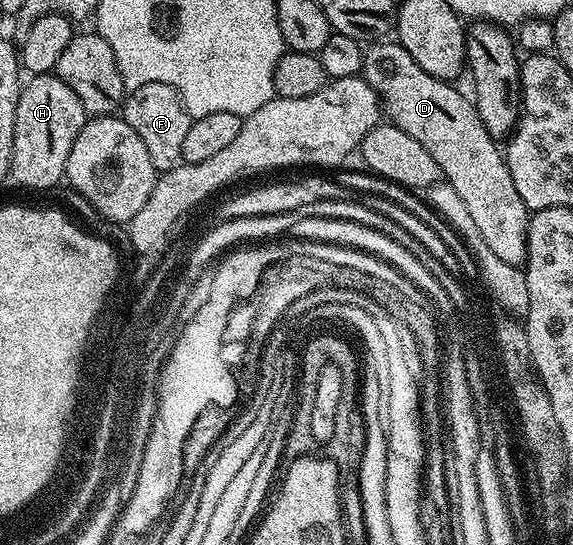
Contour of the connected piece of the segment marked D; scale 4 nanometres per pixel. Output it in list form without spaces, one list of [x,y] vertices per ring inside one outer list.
[[[378,41],[373,44],[374,47],[365,52],[364,58],[362,60],[362,74],[361,78],[365,79],[366,84],[378,94],[379,100],[382,104],[382,109],[385,118],[389,120],[393,126],[398,127],[404,133],[408,133],[408,137],[412,137],[412,141],[420,141],[420,145],[424,145],[424,149],[428,149],[428,153],[432,153],[432,157],[436,160],[436,165],[440,165],[442,174],[444,176],[445,182],[450,183],[452,188],[456,189],[457,193],[460,195],[460,200],[464,203],[464,209],[466,210],[466,219],[468,223],[478,230],[478,235],[480,238],[486,242],[486,247],[491,251],[493,258],[500,262],[509,263],[513,265],[522,265],[526,262],[526,230],[530,224],[531,212],[526,210],[524,201],[520,201],[520,193],[516,193],[516,185],[512,185],[512,177],[508,173],[508,165],[506,164],[506,156],[504,154],[503,148],[496,142],[496,139],[489,135],[485,131],[484,125],[481,124],[480,117],[477,115],[477,109],[473,102],[469,98],[462,96],[460,92],[454,88],[455,84],[453,82],[437,79],[432,77],[428,73],[424,73],[424,69],[420,69],[420,65],[416,65],[416,61],[412,61],[412,53],[408,53],[408,49],[404,49],[401,43],[397,41],[391,41],[391,43],[386,43],[390,41]]]

